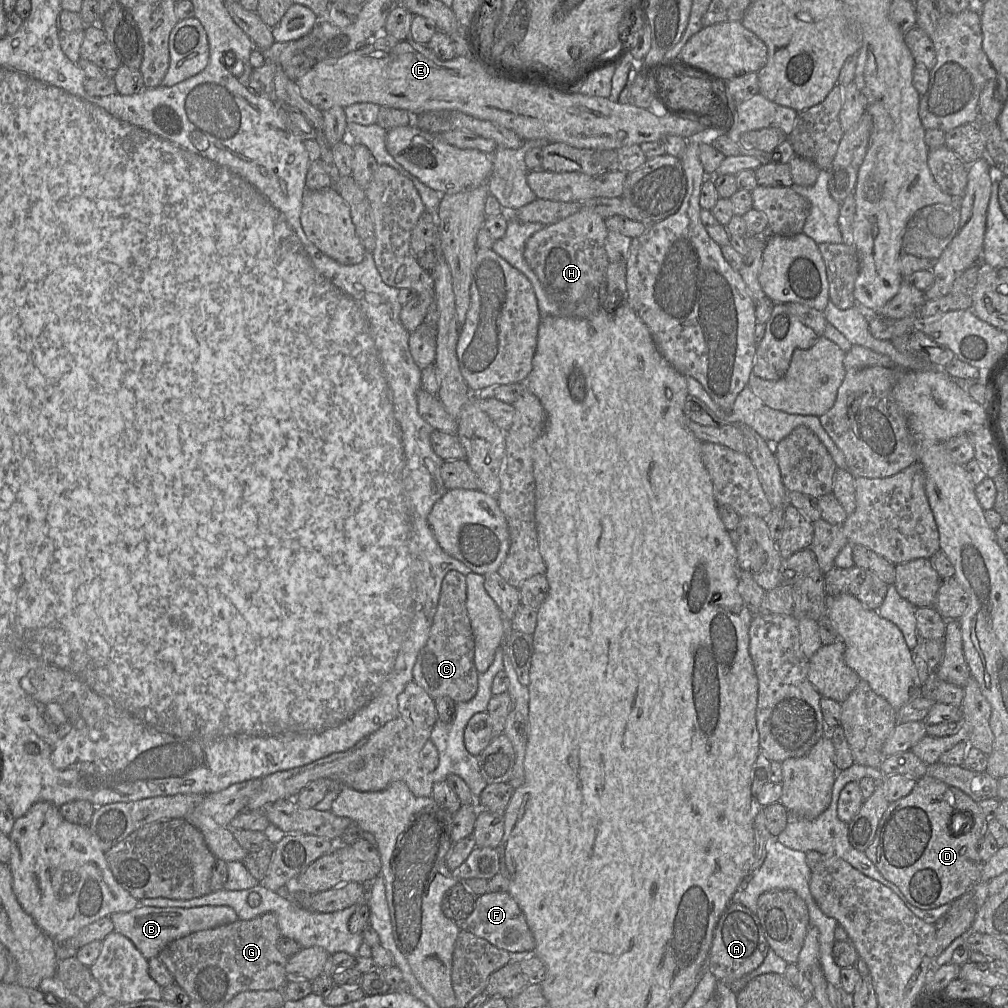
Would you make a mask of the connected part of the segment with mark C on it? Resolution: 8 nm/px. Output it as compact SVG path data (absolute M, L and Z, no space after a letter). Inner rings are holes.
M457 571L448 572L442 585L437 615L431 638L418 653L413 666L413 680L434 700L449 697L455 704L471 700L478 690L479 672L474 664L474 635L466 610L466 577Z

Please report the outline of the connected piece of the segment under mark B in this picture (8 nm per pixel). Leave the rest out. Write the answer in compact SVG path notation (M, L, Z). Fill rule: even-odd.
M225 905L193 908L138 906L129 912L119 912L109 917L113 922L114 931L130 939L147 960L158 957L159 953L174 940L239 920L235 910Z

